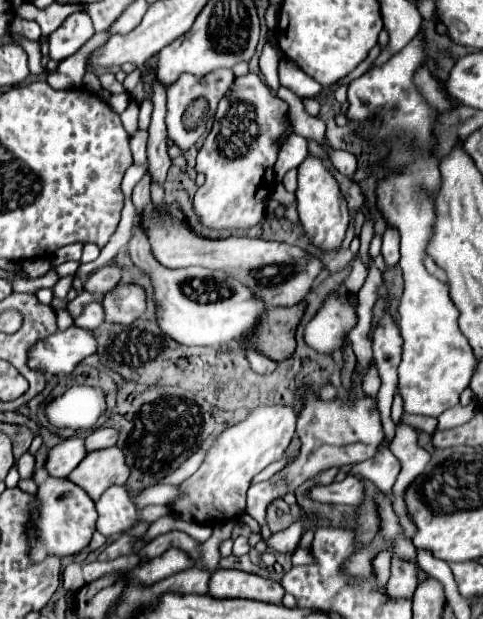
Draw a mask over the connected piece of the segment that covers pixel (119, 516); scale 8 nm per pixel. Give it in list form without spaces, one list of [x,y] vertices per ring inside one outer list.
[[[122,485],[110,487],[96,503],[96,509],[100,515],[96,527],[104,537],[112,537],[128,531],[138,517],[132,497],[128,495],[128,489]]]

